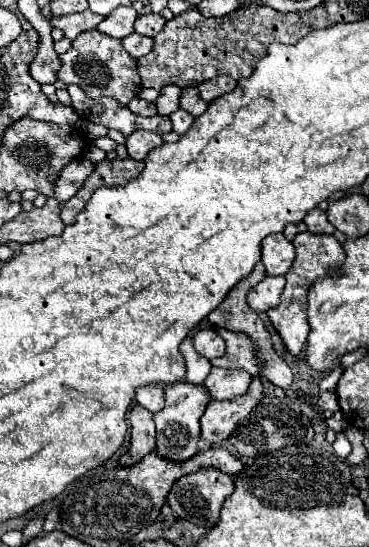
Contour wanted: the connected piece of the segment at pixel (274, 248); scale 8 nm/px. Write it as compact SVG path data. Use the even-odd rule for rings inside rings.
M272 233L262 239L262 263L268 275L286 275L294 261L294 245L284 233Z

